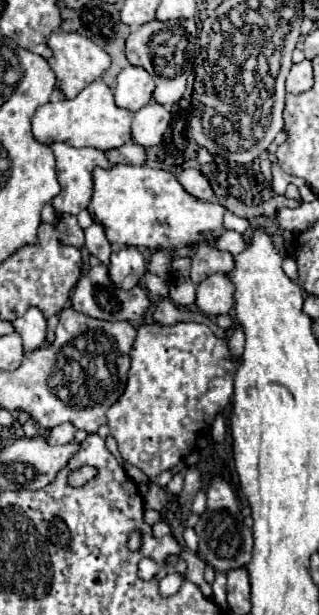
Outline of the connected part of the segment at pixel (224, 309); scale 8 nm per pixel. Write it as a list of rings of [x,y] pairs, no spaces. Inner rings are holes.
[[[213,273],[197,285],[195,305],[211,317],[229,313],[233,307],[233,283],[225,273]]]

